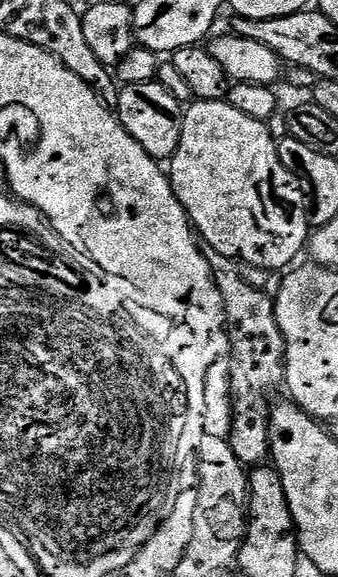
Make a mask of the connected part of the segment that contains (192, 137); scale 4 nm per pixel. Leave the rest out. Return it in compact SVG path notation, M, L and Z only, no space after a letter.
M194 100L184 110L181 136L183 140L168 162L167 172L175 195L200 240L219 255L242 266L254 265L266 271L288 270L294 264L292 261L303 253L311 236L307 193L297 176L283 167L277 154L277 142L268 133L266 122L235 111L228 100Z

